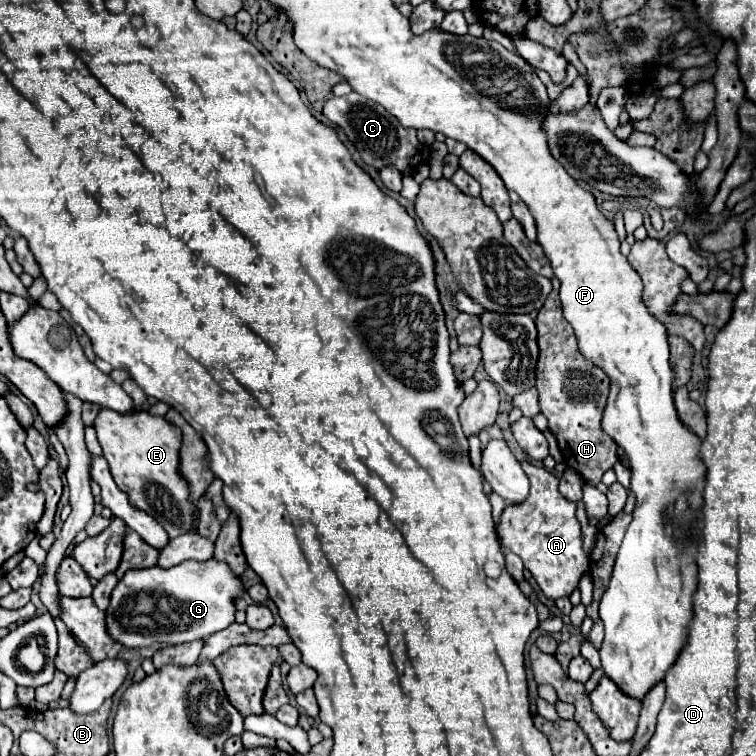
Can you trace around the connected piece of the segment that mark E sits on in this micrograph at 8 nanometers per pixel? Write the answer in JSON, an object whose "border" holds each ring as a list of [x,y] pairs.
{"border":[[[101,410],[95,422],[103,456],[115,478],[115,484],[129,496],[129,502],[153,516],[169,538],[187,534],[195,526],[195,504],[189,502],[189,486],[177,474],[177,450],[181,448],[181,430],[161,416],[147,412],[117,414]]]}

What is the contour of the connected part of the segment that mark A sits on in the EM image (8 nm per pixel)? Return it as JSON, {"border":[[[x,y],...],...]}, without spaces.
{"border":[[[523,462],[523,470],[531,480],[531,494],[521,504],[509,504],[499,522],[499,538],[503,550],[517,554],[535,578],[537,586],[551,600],[571,596],[583,574],[589,572],[589,556],[583,552],[581,526],[575,516],[575,502],[569,502],[557,490],[559,478],[541,466]]]}

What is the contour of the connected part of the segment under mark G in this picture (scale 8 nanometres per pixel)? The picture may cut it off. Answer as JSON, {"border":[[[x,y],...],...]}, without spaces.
{"border":[[[187,560],[173,568],[129,570],[115,586],[107,608],[107,632],[127,648],[173,646],[207,638],[233,624],[235,600],[241,598],[243,578],[219,560]]]}

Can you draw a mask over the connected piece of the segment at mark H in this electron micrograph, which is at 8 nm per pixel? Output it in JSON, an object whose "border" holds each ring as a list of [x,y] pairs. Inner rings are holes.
{"border":[[[553,290],[545,300],[543,308],[537,314],[535,324],[539,330],[537,338],[539,360],[535,370],[535,380],[537,380],[535,388],[539,390],[541,414],[549,420],[549,430],[557,438],[567,466],[577,470],[585,482],[597,486],[603,474],[611,470],[619,460],[617,444],[601,428],[601,414],[609,396],[609,376],[579,352],[575,332],[569,326],[569,322],[563,318],[557,290]],[[569,392],[583,392],[583,394],[591,392],[591,394],[571,398]]]}

